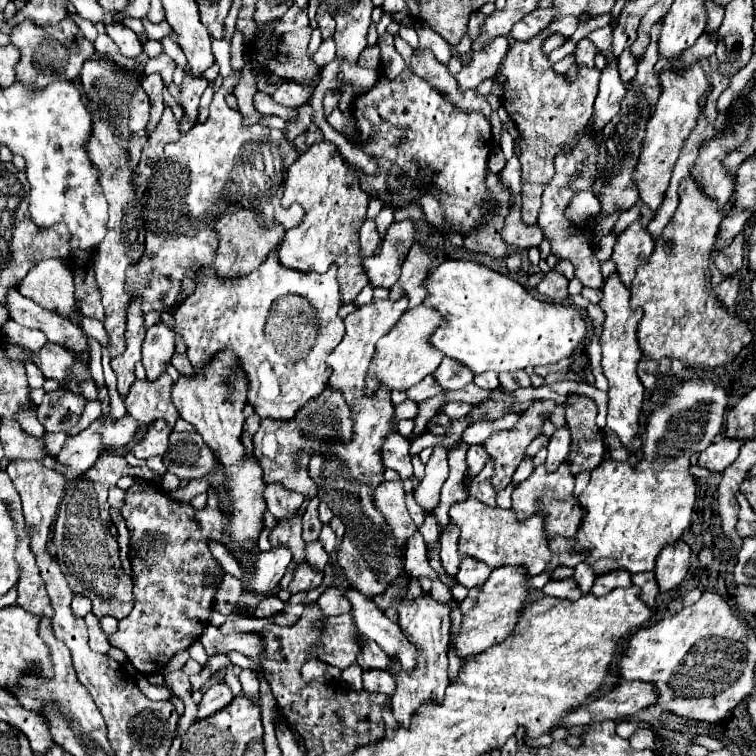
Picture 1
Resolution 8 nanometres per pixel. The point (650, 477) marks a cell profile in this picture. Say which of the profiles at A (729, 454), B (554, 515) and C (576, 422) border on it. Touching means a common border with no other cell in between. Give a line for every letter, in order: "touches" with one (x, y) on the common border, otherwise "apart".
A: touches (710, 443)
B: touches (582, 517)
C: touches (599, 464)

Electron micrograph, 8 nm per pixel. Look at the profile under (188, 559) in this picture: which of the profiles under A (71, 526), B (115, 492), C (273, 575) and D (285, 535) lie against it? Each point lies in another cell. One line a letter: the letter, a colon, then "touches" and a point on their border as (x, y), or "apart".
A: touches (132, 593)
B: touches (124, 501)
C: apart
D: apart

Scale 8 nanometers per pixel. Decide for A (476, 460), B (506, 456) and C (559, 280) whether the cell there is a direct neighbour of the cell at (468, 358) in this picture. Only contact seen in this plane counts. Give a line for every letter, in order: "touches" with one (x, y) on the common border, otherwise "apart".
A: apart
B: apart
C: touches (546, 299)

